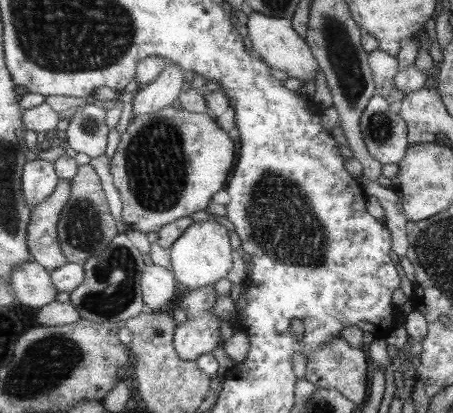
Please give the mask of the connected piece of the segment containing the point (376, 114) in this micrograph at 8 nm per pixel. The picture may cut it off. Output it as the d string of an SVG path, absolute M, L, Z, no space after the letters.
M378 92L360 117L360 132L363 133L367 149L380 163L400 163L407 155L406 121L388 111L390 102Z

